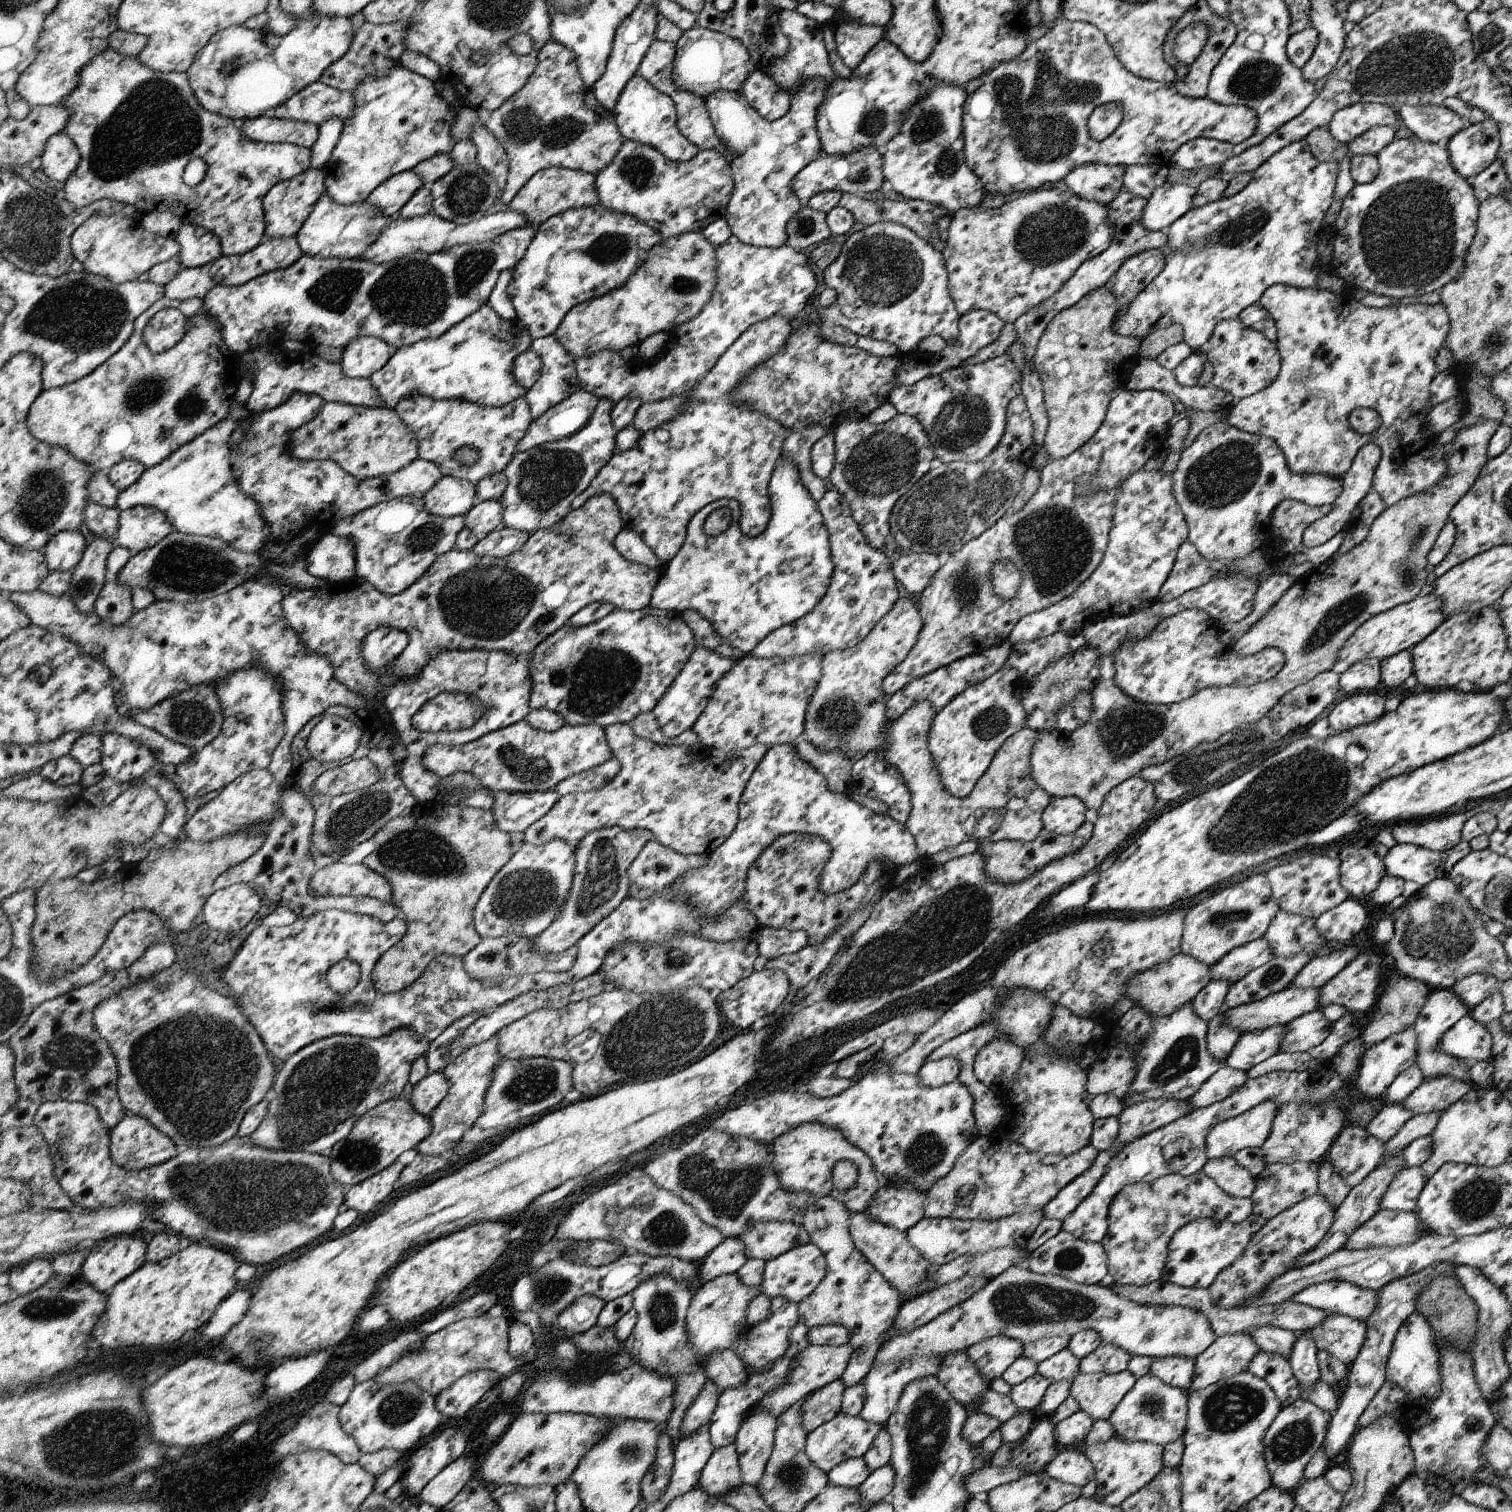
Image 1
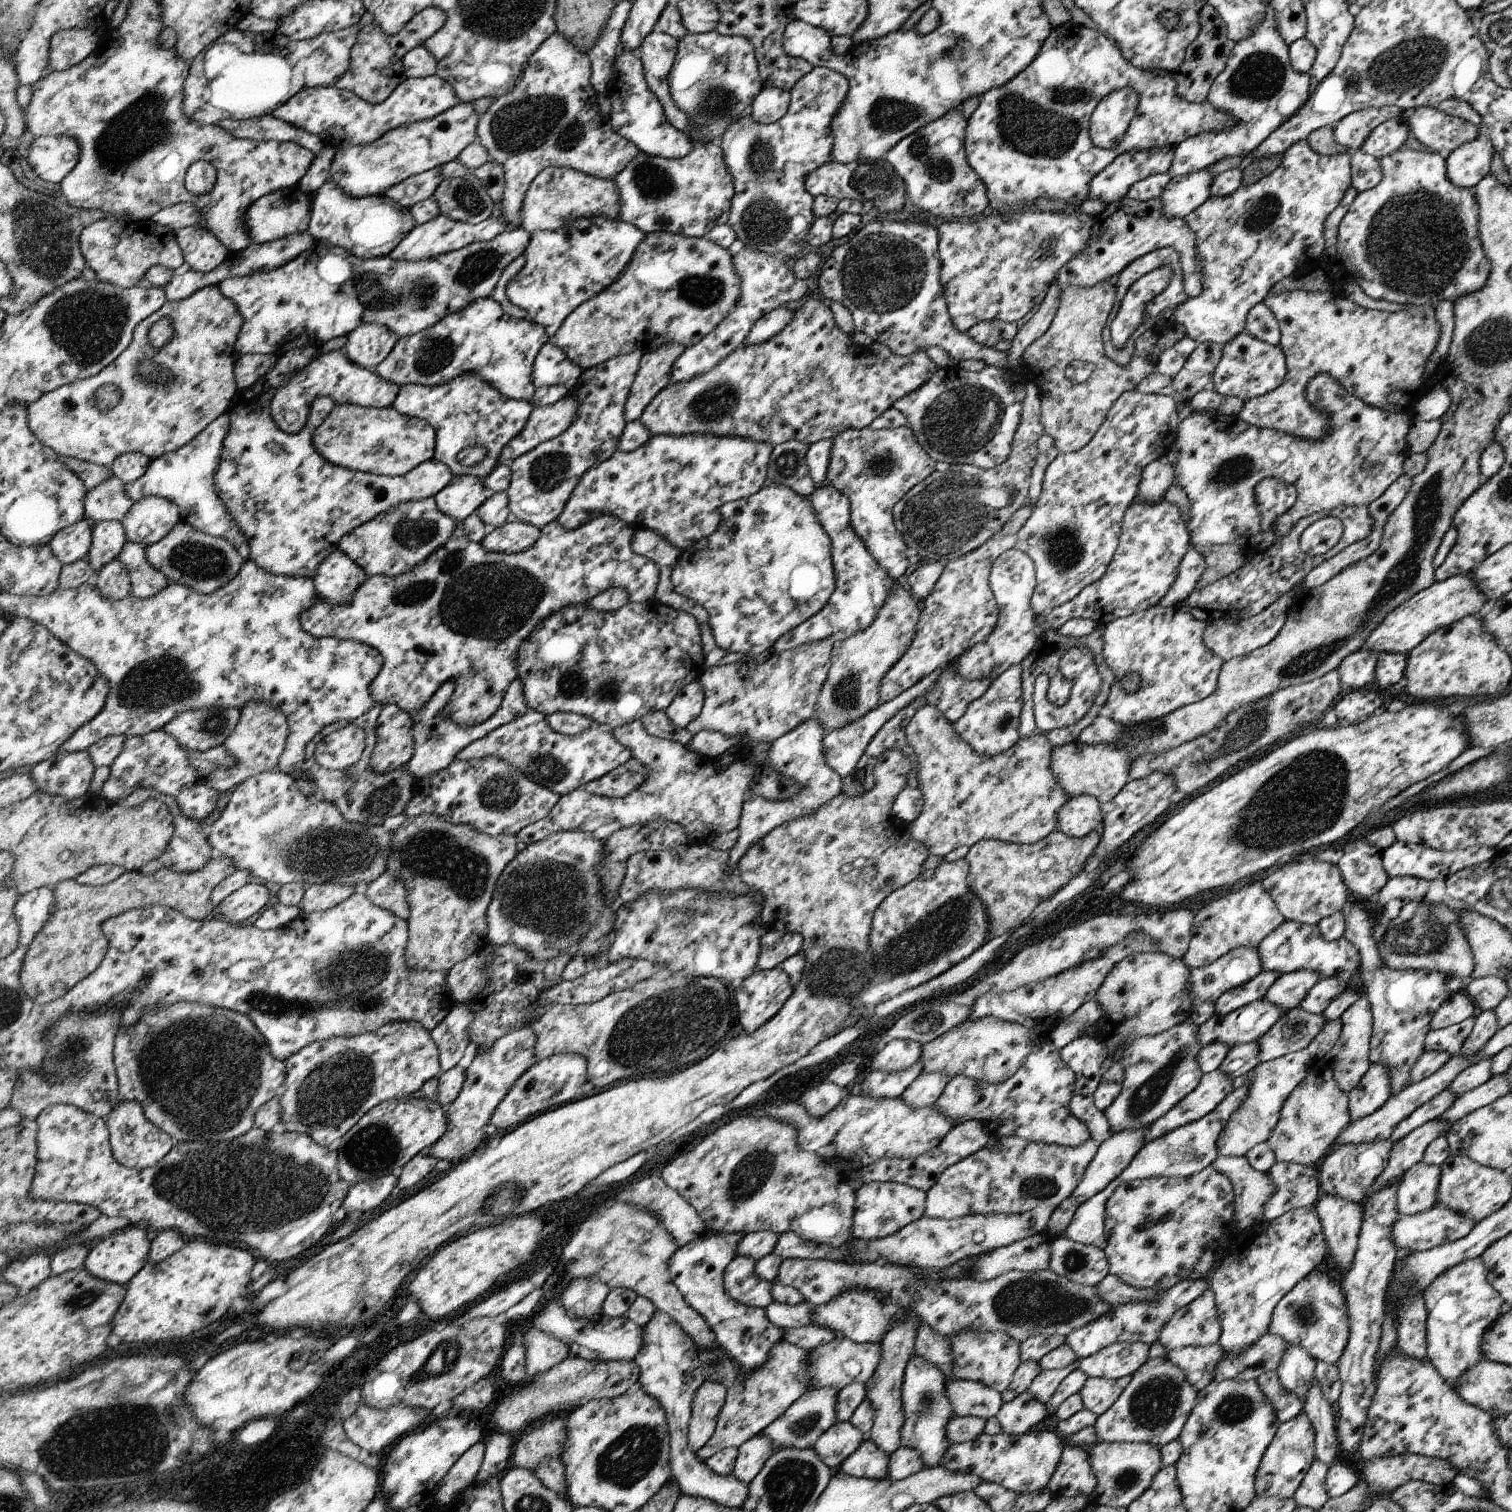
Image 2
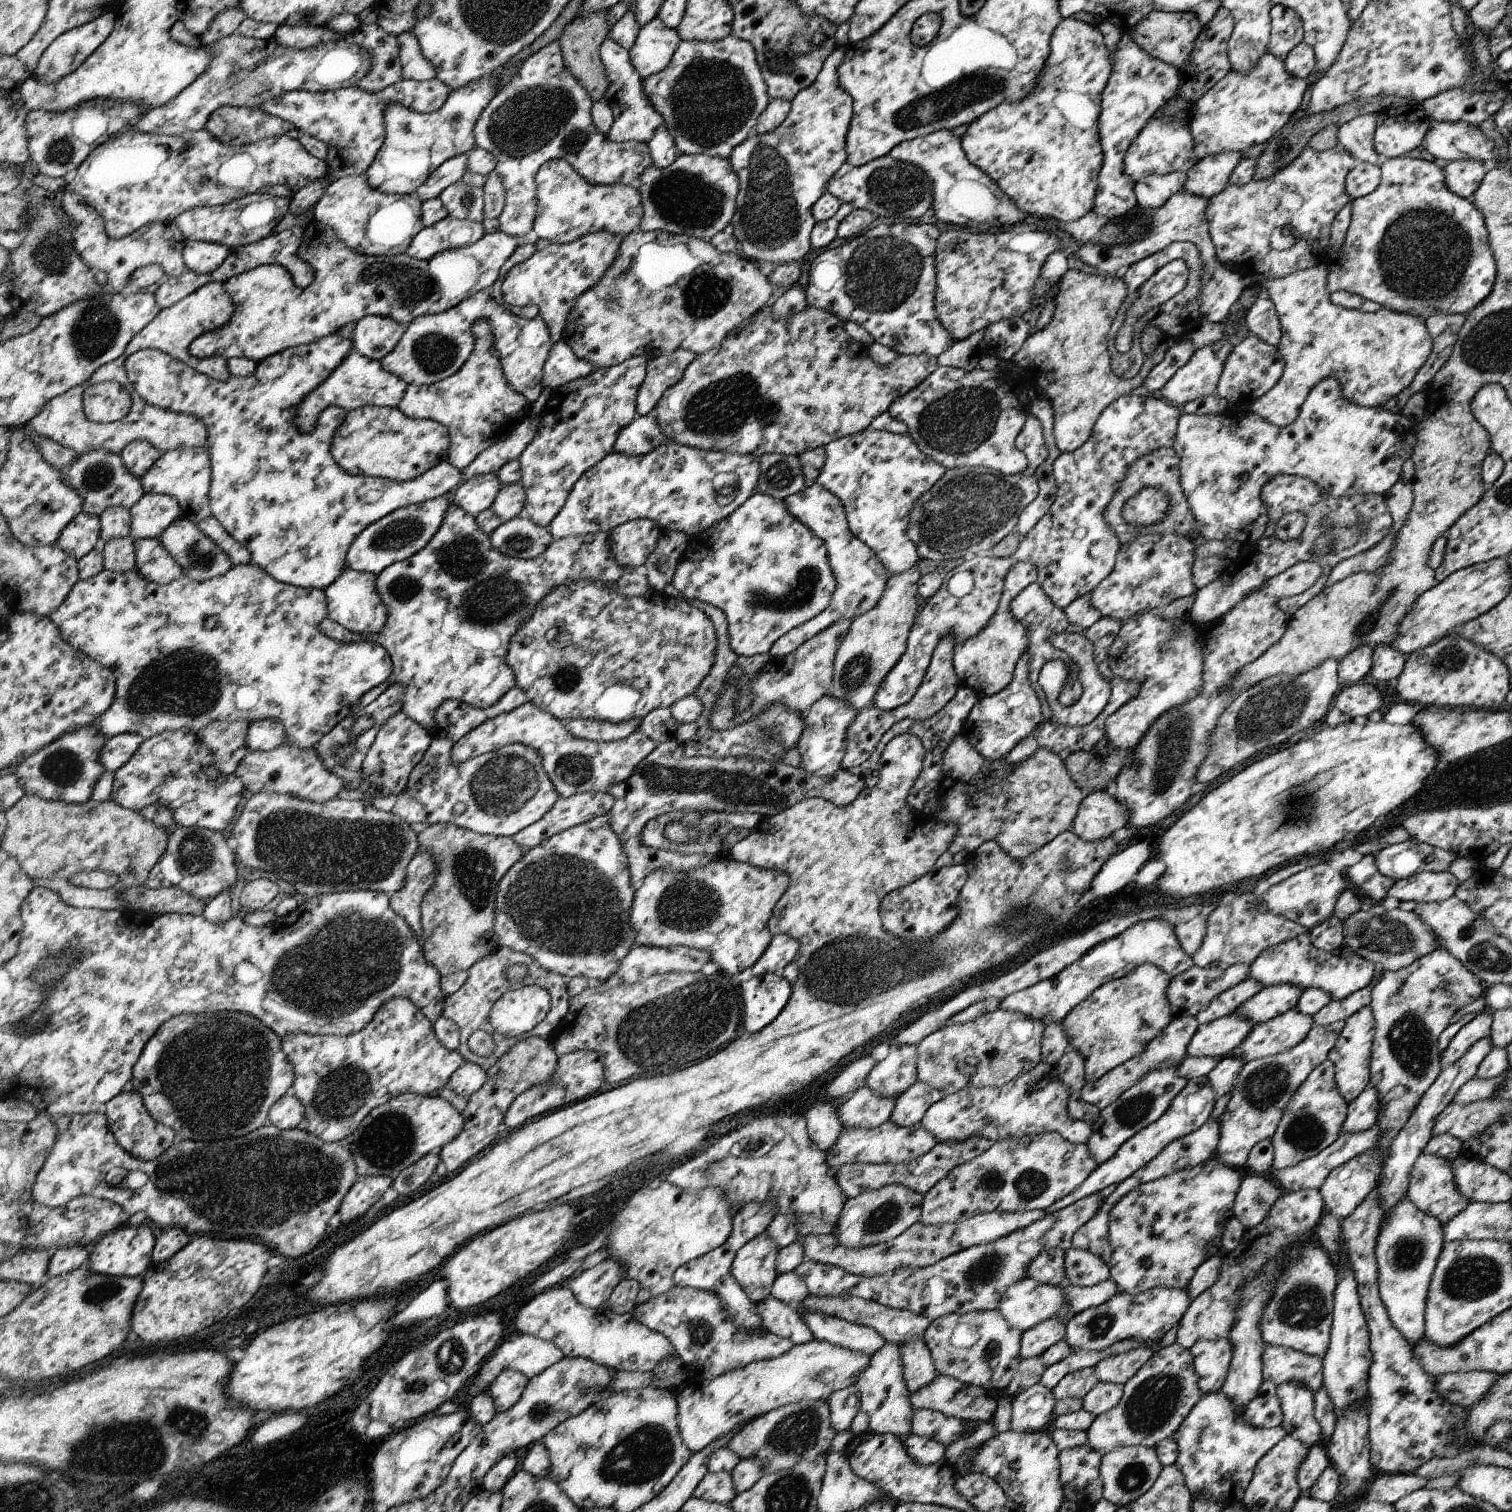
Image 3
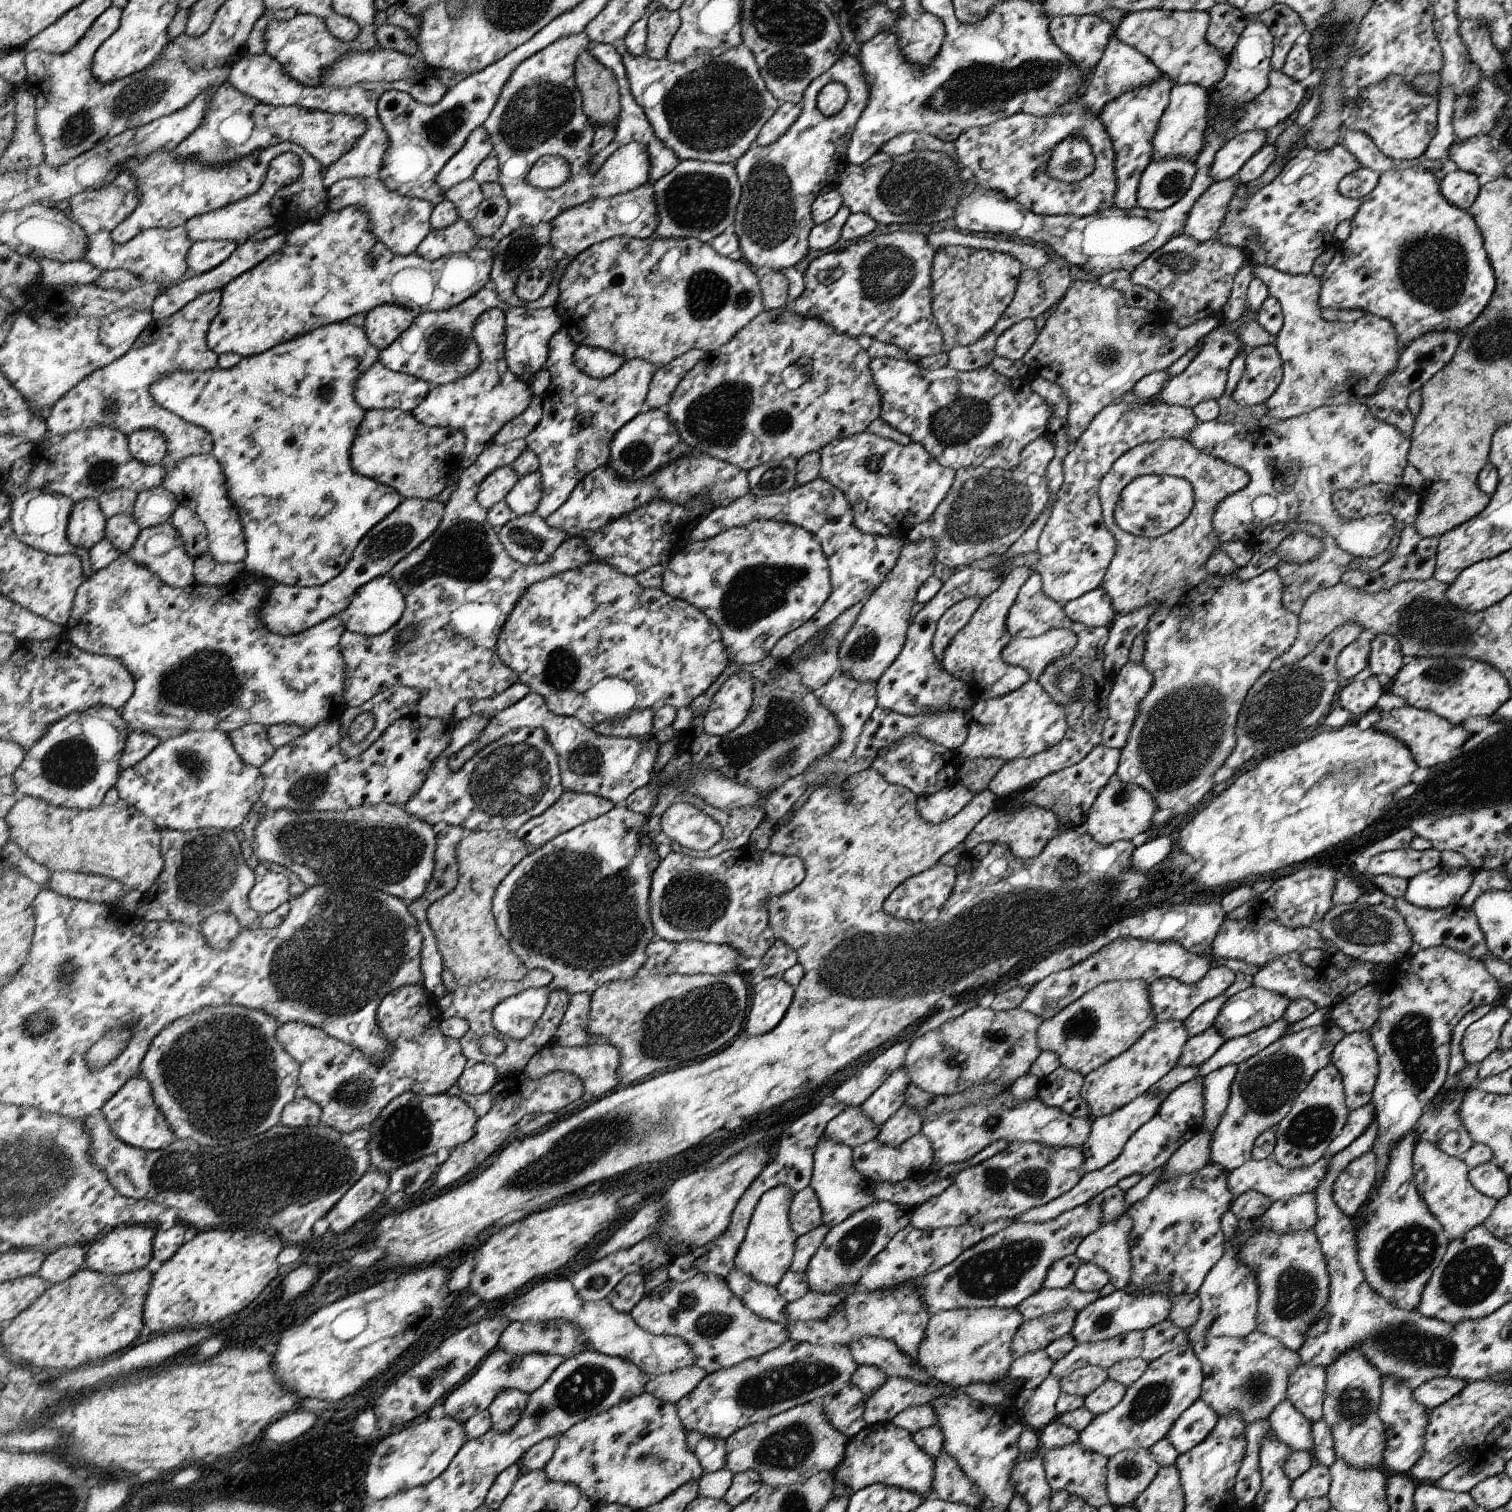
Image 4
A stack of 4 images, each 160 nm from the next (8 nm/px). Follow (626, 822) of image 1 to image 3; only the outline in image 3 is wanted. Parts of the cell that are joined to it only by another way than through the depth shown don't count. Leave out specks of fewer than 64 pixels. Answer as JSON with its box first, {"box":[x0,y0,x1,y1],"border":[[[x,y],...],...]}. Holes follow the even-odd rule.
{"box":[513,791,614,849],"border":[[[602,791],[574,794],[569,798],[560,797],[545,817],[517,833],[513,839],[521,846],[534,849],[556,834],[609,813],[613,807],[614,798]]]}

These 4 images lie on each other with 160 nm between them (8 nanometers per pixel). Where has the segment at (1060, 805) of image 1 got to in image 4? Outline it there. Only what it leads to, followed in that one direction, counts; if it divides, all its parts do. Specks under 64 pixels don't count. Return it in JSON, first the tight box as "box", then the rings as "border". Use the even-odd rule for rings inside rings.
{"box":[1083,780,1158,845],"border":[[[1114,780],[1098,794],[1093,806],[1090,806],[1083,831],[1102,845],[1110,845],[1117,841],[1131,841],[1138,834],[1151,828],[1152,817],[1158,811],[1152,794],[1148,794],[1146,790],[1136,784],[1126,784],[1122,780]]]}

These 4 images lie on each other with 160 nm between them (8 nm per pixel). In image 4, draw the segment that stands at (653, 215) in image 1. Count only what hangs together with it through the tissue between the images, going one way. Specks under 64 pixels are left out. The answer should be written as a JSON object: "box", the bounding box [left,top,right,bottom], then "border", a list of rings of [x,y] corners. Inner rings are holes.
{"box":[652,159,744,243],"border":[[[687,159],[679,161],[672,172],[652,182],[657,203],[658,229],[654,236],[663,238],[693,237],[702,243],[717,238],[736,221],[744,187],[734,164]]]}

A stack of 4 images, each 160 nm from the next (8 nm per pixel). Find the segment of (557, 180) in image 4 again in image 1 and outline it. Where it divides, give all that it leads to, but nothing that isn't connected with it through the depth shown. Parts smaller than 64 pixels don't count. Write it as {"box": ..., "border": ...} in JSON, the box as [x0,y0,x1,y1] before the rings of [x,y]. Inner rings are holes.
{"box":[508,167,600,229],"border":[[[550,167],[538,172],[518,192],[510,202],[508,210],[525,215],[528,218],[526,225],[536,229],[548,221],[550,217],[565,213],[567,210],[600,204],[596,182],[595,174],[566,167]]]}

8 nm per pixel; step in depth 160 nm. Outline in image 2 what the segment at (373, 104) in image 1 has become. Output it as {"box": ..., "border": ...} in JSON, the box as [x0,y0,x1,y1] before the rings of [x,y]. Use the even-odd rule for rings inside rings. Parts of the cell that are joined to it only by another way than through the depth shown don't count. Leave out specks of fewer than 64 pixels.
{"box":[330,103,480,198],"border":[[[470,103],[460,104],[434,116],[434,118],[407,123],[384,134],[366,146],[348,146],[336,151],[330,174],[335,184],[346,190],[352,198],[386,194],[402,180],[422,174],[442,164],[458,159],[458,154],[476,140],[480,114]]]}

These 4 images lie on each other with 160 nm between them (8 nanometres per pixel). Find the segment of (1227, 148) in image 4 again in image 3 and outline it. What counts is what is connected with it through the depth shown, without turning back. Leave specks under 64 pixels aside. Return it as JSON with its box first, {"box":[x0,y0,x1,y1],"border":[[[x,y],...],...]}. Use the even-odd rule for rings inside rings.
{"box":[1182,152,1242,200],"border":[[[1222,152],[1206,156],[1186,172],[1182,191],[1202,196],[1206,200],[1211,199],[1227,188],[1230,174],[1241,160],[1242,152]]]}

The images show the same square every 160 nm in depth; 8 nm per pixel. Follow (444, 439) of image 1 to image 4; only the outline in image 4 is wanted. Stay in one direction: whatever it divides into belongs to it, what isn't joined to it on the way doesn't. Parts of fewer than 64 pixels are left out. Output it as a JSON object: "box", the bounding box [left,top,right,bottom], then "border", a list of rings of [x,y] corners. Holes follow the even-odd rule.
{"box":[410,309,533,469],"border":[[[489,309],[478,316],[473,337],[480,349],[478,368],[455,382],[431,387],[426,398],[410,412],[418,422],[430,427],[449,427],[465,434],[465,454],[459,469],[473,465],[481,454],[493,444],[497,434],[514,418],[525,413],[533,401],[533,394],[518,375],[514,375],[505,356],[505,312]]]}

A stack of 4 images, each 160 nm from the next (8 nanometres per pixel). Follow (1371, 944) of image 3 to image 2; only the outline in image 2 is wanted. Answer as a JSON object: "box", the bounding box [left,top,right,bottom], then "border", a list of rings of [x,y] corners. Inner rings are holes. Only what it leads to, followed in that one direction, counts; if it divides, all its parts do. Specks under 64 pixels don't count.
{"box":[1376,901,1474,984],"border":[[[1411,901],[1402,906],[1397,918],[1386,926],[1384,936],[1376,936],[1376,946],[1384,964],[1392,970],[1428,970],[1460,978],[1464,984],[1471,982],[1474,972],[1472,948],[1458,924],[1458,913],[1440,905]]]}

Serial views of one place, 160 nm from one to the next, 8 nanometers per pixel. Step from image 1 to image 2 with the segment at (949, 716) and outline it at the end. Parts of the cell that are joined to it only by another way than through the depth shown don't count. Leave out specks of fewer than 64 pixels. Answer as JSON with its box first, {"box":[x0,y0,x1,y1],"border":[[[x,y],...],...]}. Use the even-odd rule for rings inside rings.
{"box":[952,665,1022,758],"border":[[[1020,665],[1010,666],[1002,672],[989,688],[972,704],[966,706],[966,712],[952,724],[954,732],[966,740],[972,750],[980,756],[992,758],[996,754],[1005,753],[1019,740],[1018,728],[1020,712],[1022,712],[1022,668]]]}

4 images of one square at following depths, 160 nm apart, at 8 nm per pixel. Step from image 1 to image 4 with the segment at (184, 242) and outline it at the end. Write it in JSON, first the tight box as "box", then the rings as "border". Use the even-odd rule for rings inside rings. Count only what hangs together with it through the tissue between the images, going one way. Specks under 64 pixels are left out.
{"box":[188,240,237,275],"border":[[[230,240],[202,241],[195,243],[188,254],[188,264],[196,275],[217,269],[222,262],[229,260],[237,251],[236,242]]]}

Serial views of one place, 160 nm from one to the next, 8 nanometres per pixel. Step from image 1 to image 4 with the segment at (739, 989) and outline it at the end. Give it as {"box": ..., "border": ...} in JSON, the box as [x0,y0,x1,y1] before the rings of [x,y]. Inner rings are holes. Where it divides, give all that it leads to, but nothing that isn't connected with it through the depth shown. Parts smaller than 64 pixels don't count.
{"box":[745,976,796,1037],"border":[[[782,976],[765,978],[756,984],[745,1035],[761,1037],[774,1030],[792,1006],[795,993],[796,988]]]}

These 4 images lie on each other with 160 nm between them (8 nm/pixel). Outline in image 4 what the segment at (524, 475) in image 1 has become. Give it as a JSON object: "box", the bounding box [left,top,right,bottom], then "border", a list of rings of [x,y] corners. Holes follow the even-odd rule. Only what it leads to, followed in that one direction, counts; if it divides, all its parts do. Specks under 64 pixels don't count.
{"box":[525,326,657,520],"border":[[[562,326],[549,344],[549,360],[545,368],[550,372],[552,384],[543,397],[542,418],[525,439],[527,448],[538,456],[538,474],[542,475],[542,499],[534,514],[544,520],[565,505],[572,490],[582,478],[585,478],[592,470],[608,464],[609,446],[614,434],[645,411],[646,396],[649,394],[654,374],[657,373],[657,367],[653,363],[647,362],[645,359],[634,358],[626,361],[625,365],[610,377],[591,378],[574,366],[576,350],[577,344]]]}

